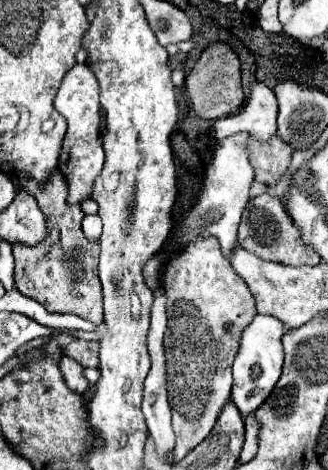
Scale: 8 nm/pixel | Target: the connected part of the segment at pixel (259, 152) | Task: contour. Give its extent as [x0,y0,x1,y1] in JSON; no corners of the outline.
[248,135,292,185]

